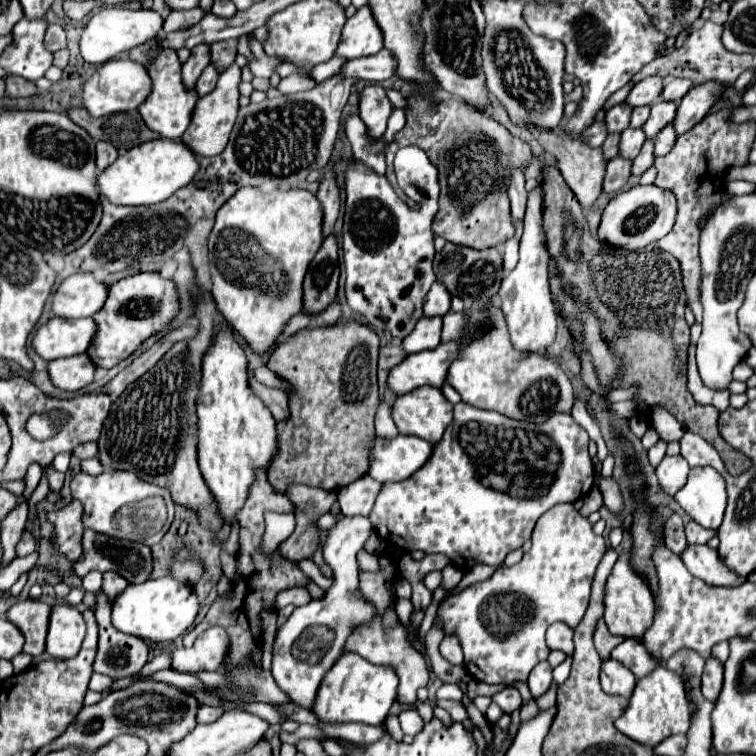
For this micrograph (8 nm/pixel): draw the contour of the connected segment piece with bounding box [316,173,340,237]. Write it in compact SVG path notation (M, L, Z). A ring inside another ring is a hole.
M328 173L322 179L316 197L318 197L318 201L322 203L322 209L324 209L322 233L324 233L324 237L328 237L332 233L332 229L334 229L334 223L336 223L336 217L338 217L338 209L340 209L340 193L338 193L336 181L332 179L332 173Z

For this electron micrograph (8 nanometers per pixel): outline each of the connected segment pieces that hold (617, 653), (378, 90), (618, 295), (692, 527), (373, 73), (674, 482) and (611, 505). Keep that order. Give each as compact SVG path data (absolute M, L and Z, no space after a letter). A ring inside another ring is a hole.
M626 639L622 641L618 647L612 649L612 659L624 663L624 667L628 667L636 679L646 677L658 663L648 655L646 647L642 641L634 641L634 639Z
M378 85L366 87L360 95L360 119L368 127L370 137L382 137L388 125L388 119L394 111L394 105L390 103L386 91Z
M544 165L542 167L542 191L544 191L544 229L548 231L548 251L550 251L550 255L552 257L556 257L556 261L558 261L558 265L560 265L560 271L564 273L564 279L568 279L570 283L574 283L576 285L576 289L580 291L580 297L584 297L584 299L588 299L588 305L592 307L592 311L596 313L596 315L600 315L600 319L602 319L602 329L604 329L604 335L608 337L608 341L614 345L614 349L624 357L624 379L618 383L620 387L630 387L632 383L640 383L640 391L638 391L638 395L642 397L642 401L644 401L644 407L640 407L640 411L642 411L642 415L648 415L648 411L656 405L656 403L662 403L670 413L674 413L674 417L688 429L688 431L692 431L692 433L696 433L696 435L700 435L702 439L706 439L708 443L712 443L714 445L714 449L720 453L720 457L722 457L722 461L724 461L724 465L726 465L726 469L728 469L728 473L730 475L740 475L740 473L744 473L746 471L746 467L750 467L752 465L752 461L748 461L746 459L746 455L744 453L740 453L740 451L736 451L734 447L728 447L724 441L722 441L722 437L720 437L720 433L718 433L718 411L716 411L716 407L704 407L704 405L700 405L700 403L696 403L694 399L692 399L692 395L690 395L690 391L688 391L688 387L686 387L686 355L688 355L688 339L690 339L690 331L688 331L688 323L686 323L686 319L684 319L684 305L686 305L686 293L684 293L684 285L682 285L682 271L680 271L680 263L678 263L678 259L672 255L672 253L668 253L668 251L658 251L658 247L644 247L644 249L636 249L636 251L628 251L628 249L624 249L624 247L610 247L610 245L606 245L606 243L602 243L602 241L598 241L598 239L594 239L592 237L592 233L590 233L590 229L588 229L588 221L586 221L586 217L584 217L584 211L582 211L582 207L580 207L580 203L578 203L578 199L576 199L576 195L572 193L572 189L566 185L566 181L562 179L562 175L560 175L560 171L554 167L554 165ZM596 257L596 267L590 267L590 263L592 263L592 259Z
M688 523L686 525L686 537L688 537L688 543L708 543L712 537L716 535L716 531L708 531L704 527L700 527L698 523Z
M382 49L380 53L370 55L370 57L346 61L336 75L348 77L348 79L352 77L352 79L358 79L358 81L380 83L380 81L390 79L394 75L394 67L396 67L396 61L392 59L390 51Z
M666 455L660 465L656 467L656 475L660 479L660 485L666 493L674 495L684 483L686 483L686 477L688 477L688 463L684 457L676 455L676 457L670 457Z
M602 479L600 481L600 491L604 495L604 503L610 511L620 513L622 509L622 495L620 495L620 487L612 481L612 479Z

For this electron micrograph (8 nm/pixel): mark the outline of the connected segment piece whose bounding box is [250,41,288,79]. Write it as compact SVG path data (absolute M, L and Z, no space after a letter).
M252 41L250 47L252 47L252 53L256 55L256 61L250 63L250 69L252 69L252 73L254 73L256 77L264 77L264 79L268 79L268 77L274 73L274 69L276 69L278 65L288 63L286 59L272 59L270 55L264 55L262 47L258 45L258 41Z

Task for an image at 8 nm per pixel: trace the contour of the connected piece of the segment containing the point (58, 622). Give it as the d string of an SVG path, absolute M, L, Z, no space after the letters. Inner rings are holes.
M66 603L52 605L46 637L46 653L50 653L54 659L70 659L78 655L84 633L86 625L78 607Z

